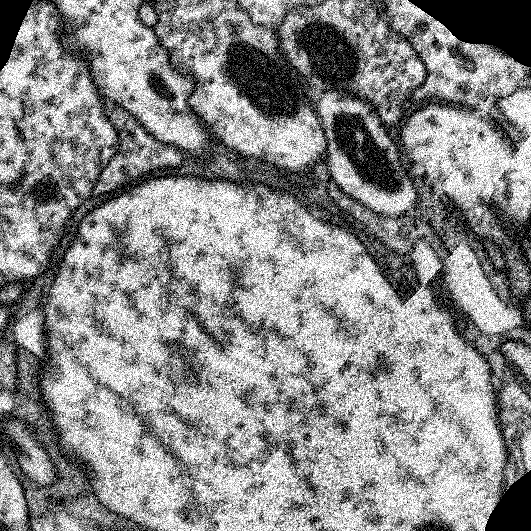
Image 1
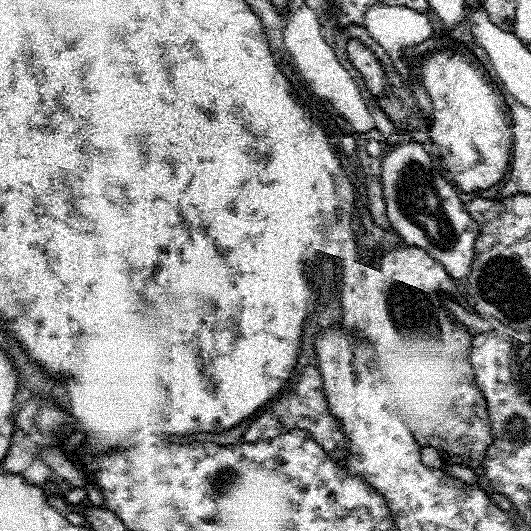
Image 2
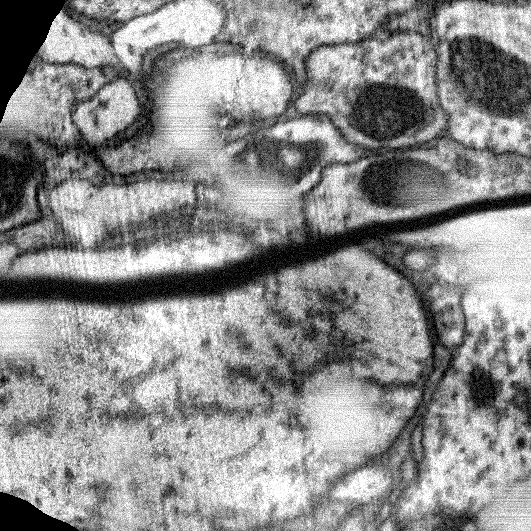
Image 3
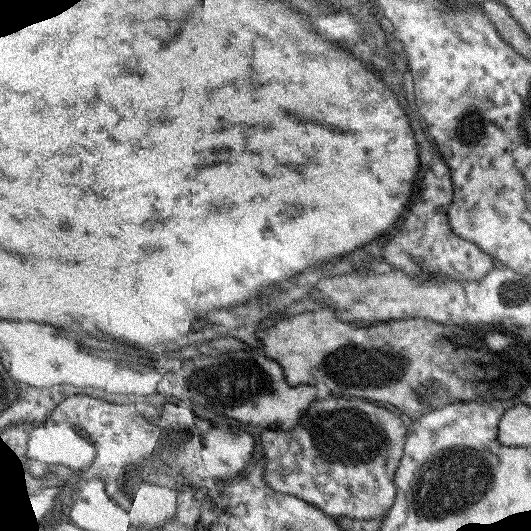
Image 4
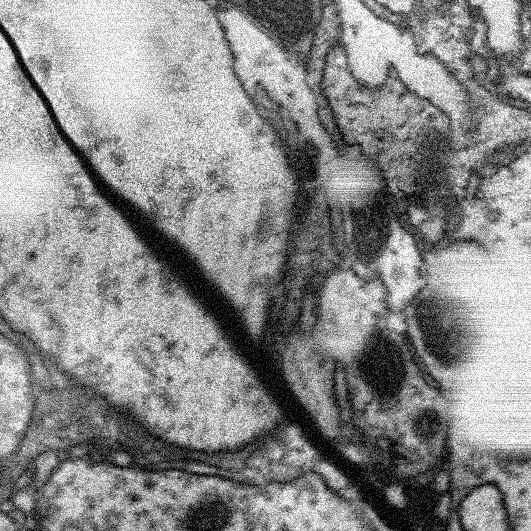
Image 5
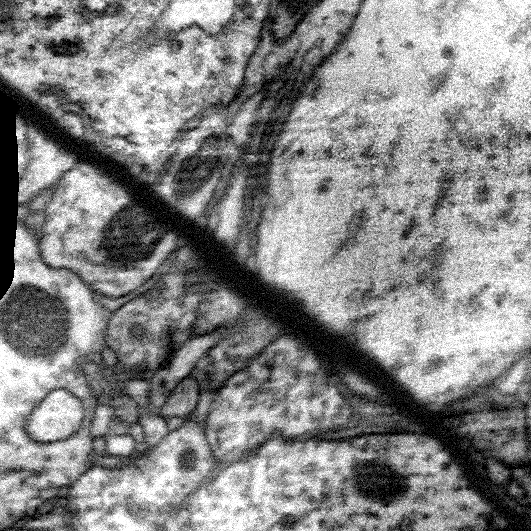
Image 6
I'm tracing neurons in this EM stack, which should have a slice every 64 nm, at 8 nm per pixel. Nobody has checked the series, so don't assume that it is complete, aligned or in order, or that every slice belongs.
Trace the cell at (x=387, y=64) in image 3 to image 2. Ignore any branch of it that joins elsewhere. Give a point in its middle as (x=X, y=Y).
(x=520, y=276)

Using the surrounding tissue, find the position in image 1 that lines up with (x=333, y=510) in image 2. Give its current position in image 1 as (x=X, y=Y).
(x=60, y=86)

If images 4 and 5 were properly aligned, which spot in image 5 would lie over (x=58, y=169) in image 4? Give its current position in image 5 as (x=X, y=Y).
(x=96, y=139)

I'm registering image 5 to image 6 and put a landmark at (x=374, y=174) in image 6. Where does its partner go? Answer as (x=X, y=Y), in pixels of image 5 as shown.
(x=170, y=203)

